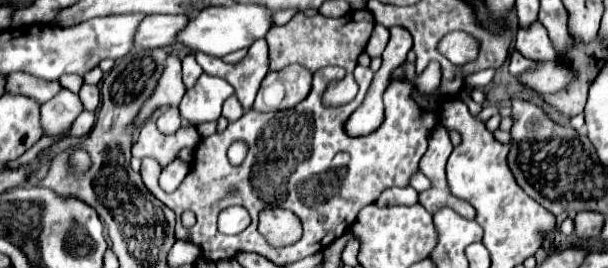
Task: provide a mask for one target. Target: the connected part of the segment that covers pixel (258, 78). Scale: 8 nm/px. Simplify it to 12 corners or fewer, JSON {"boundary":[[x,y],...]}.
{"boundary":[[254,41],[234,65],[206,53],[196,61],[208,75],[234,87],[252,109],[268,73],[268,45]]}

